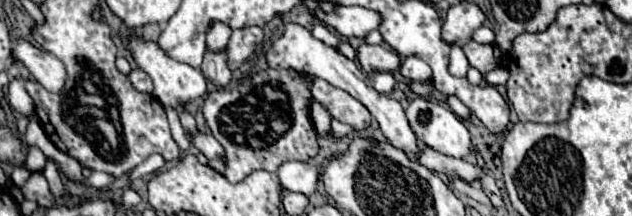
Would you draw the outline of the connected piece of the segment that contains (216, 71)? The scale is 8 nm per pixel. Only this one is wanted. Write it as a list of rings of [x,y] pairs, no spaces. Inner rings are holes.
[[[205,51],[201,73],[215,87],[225,87],[231,81],[231,69],[227,67],[227,51]]]

